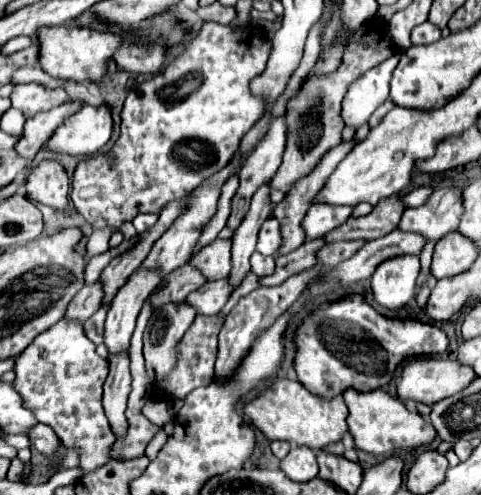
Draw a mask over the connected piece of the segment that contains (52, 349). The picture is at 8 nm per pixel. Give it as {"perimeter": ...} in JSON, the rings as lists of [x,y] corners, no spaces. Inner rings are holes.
{"perimeter":[[[62,318],[58,324],[54,324],[54,328],[48,328],[46,332],[42,332],[42,336],[36,336],[30,346],[26,346],[26,350],[16,358],[14,374],[16,378],[12,382],[12,388],[20,394],[24,408],[30,410],[38,422],[50,424],[66,448],[82,448],[80,468],[84,470],[84,474],[100,468],[110,460],[106,456],[106,448],[110,448],[114,434],[102,408],[102,384],[108,376],[108,360],[96,354],[96,344],[86,338],[82,324],[74,324]]]}

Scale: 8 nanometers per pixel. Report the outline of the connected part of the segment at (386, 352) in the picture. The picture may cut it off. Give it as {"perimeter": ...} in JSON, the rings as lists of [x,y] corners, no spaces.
{"perimeter":[[[360,294],[348,296],[312,312],[296,332],[298,354],[294,368],[300,382],[320,398],[334,398],[348,388],[358,392],[372,392],[386,386],[396,368],[406,358],[434,356],[448,348],[446,334],[434,326],[412,318],[386,318],[378,314]]]}

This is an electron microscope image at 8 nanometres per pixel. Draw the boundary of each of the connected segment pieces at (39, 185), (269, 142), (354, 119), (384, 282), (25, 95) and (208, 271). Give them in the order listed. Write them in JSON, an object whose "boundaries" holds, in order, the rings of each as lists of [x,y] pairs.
{"boundaries":[[[[42,160],[30,170],[26,192],[36,202],[50,204],[54,208],[66,208],[70,184],[64,166],[56,160]]],[[[278,116],[270,124],[270,132],[266,138],[254,148],[254,152],[248,156],[246,164],[238,172],[240,186],[232,198],[232,214],[226,222],[228,228],[236,230],[242,222],[242,216],[250,208],[250,198],[258,190],[260,184],[270,182],[274,172],[278,170],[278,164],[282,164],[282,152],[286,148],[286,126],[284,116]]],[[[400,48],[394,58],[370,68],[356,82],[352,82],[348,86],[348,92],[342,100],[342,120],[346,126],[360,128],[362,124],[368,122],[372,112],[380,104],[384,104],[384,100],[388,98],[388,92],[390,92],[392,72],[398,66],[402,52],[404,50]]],[[[396,256],[394,260],[386,260],[382,262],[374,276],[372,276],[372,292],[374,292],[374,298],[380,306],[388,308],[388,310],[402,310],[406,308],[414,298],[416,298],[416,278],[420,274],[420,262],[418,262],[418,256]]],[[[18,84],[10,100],[16,110],[20,110],[26,118],[30,118],[38,112],[46,112],[64,104],[68,100],[68,94],[62,88],[48,90],[40,84]]],[[[216,238],[188,262],[194,268],[198,268],[206,280],[220,280],[230,274],[230,248],[232,248],[230,240]]]]}

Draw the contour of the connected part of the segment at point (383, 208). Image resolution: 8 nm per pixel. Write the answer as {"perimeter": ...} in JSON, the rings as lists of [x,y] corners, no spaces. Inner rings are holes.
{"perimeter":[[[392,196],[390,200],[380,200],[372,214],[348,218],[342,226],[334,228],[332,232],[324,234],[322,240],[336,242],[336,240],[374,240],[380,236],[386,236],[398,226],[398,220],[404,212],[404,204],[398,196]]]}

